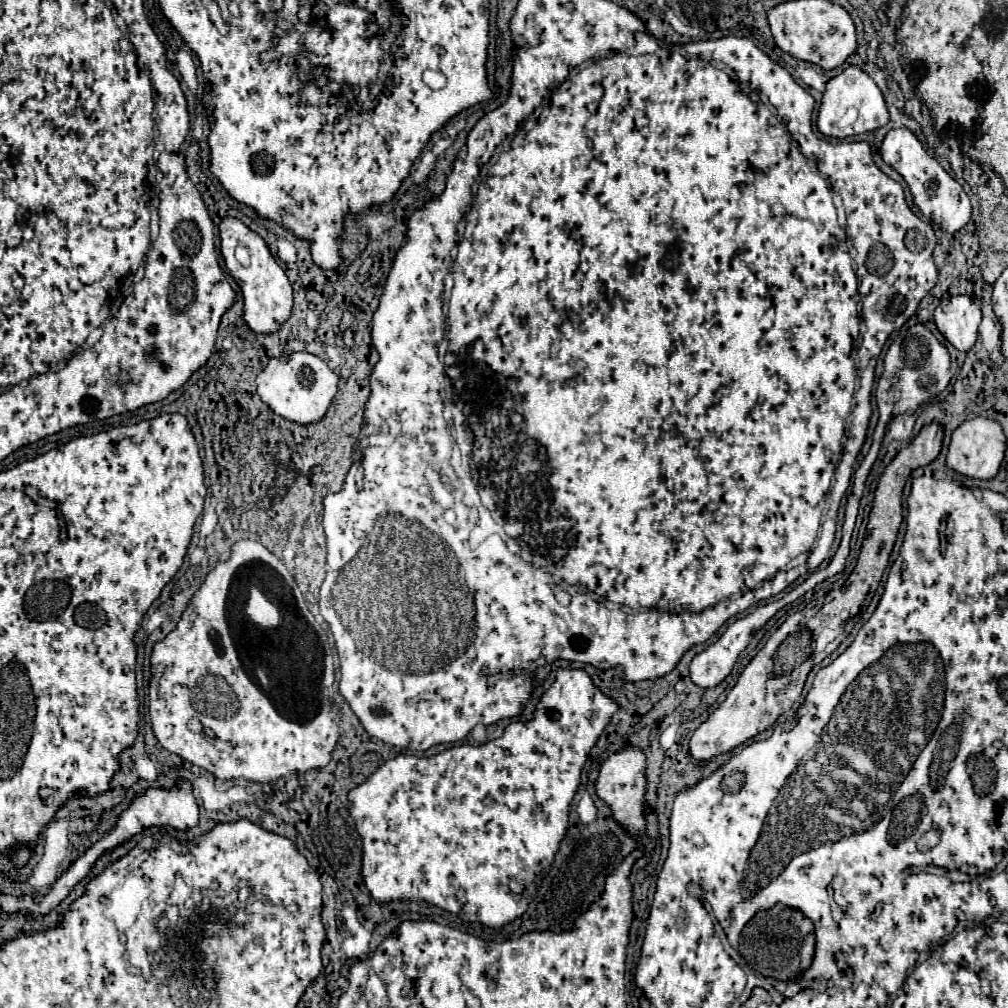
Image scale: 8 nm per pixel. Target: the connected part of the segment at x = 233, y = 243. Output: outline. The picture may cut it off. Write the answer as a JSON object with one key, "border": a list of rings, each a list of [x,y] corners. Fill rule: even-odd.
{"border":[[[224,217],[220,221],[220,241],[222,241],[222,257],[226,263],[226,269],[238,283],[244,295],[244,321],[246,325],[256,333],[272,333],[280,329],[280,325],[290,317],[292,311],[292,285],[288,281],[286,271],[278,265],[274,255],[270,253],[270,247],[266,241],[252,229],[248,229],[240,219],[236,217]],[[238,245],[244,245],[250,255],[250,263],[242,265],[236,261],[234,251]]]}

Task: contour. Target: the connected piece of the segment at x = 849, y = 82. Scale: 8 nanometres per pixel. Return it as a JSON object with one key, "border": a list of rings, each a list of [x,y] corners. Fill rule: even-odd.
{"border":[[[846,67],[840,75],[826,83],[824,99],[818,111],[818,131],[826,137],[850,137],[874,131],[888,123],[888,109],[878,85],[858,67]]]}

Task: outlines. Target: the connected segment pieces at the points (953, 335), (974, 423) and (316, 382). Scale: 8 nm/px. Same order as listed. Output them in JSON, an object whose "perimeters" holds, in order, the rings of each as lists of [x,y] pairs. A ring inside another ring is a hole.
{"perimeters":[[[[966,295],[948,297],[940,301],[934,311],[934,323],[938,331],[946,337],[948,343],[964,353],[970,351],[976,343],[980,319],[980,307]]],[[[974,417],[974,419],[964,421],[952,433],[946,463],[956,473],[962,473],[974,479],[992,479],[998,475],[998,469],[1004,461],[1004,453],[1006,453],[1006,435],[1002,431],[1002,425],[988,417]]],[[[300,351],[282,357],[270,357],[268,365],[256,377],[256,385],[262,401],[276,415],[306,425],[324,417],[328,405],[332,403],[332,397],[336,395],[338,375],[332,369],[328,369],[328,365],[320,357]]]]}

